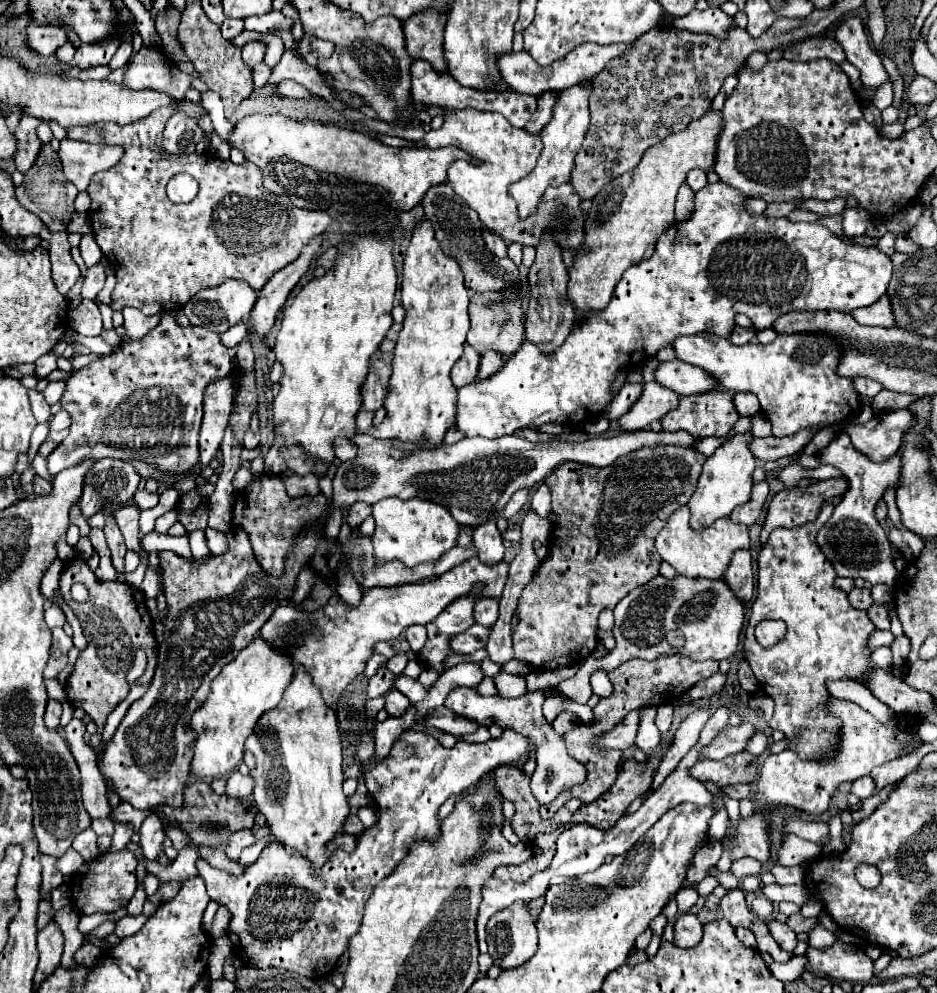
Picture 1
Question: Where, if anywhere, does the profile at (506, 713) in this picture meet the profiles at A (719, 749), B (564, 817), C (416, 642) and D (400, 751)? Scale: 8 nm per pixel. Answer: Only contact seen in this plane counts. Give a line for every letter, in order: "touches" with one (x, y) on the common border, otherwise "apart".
A: apart
B: touches (532, 792)
C: apart
D: touches (519, 734)

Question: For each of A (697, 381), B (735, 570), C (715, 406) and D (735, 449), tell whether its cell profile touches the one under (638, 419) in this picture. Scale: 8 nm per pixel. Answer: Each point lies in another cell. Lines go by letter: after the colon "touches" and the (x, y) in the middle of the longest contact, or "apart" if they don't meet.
A: touches (668, 387)
B: apart
C: touches (671, 410)
D: apart

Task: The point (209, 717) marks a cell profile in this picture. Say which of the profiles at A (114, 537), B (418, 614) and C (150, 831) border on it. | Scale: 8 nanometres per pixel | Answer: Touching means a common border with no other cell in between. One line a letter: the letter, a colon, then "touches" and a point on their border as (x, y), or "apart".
A: apart
B: touches (276, 651)
C: apart

